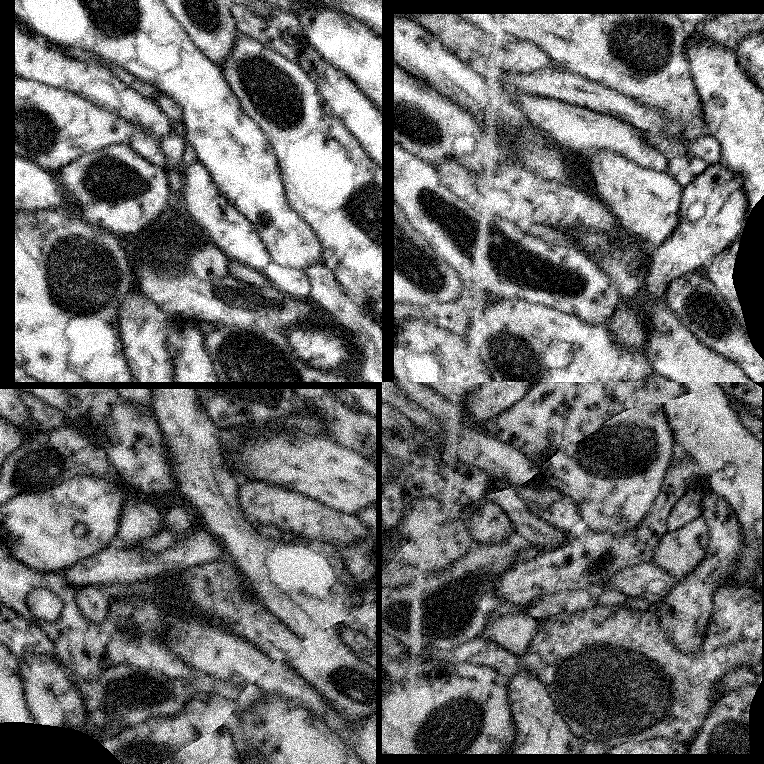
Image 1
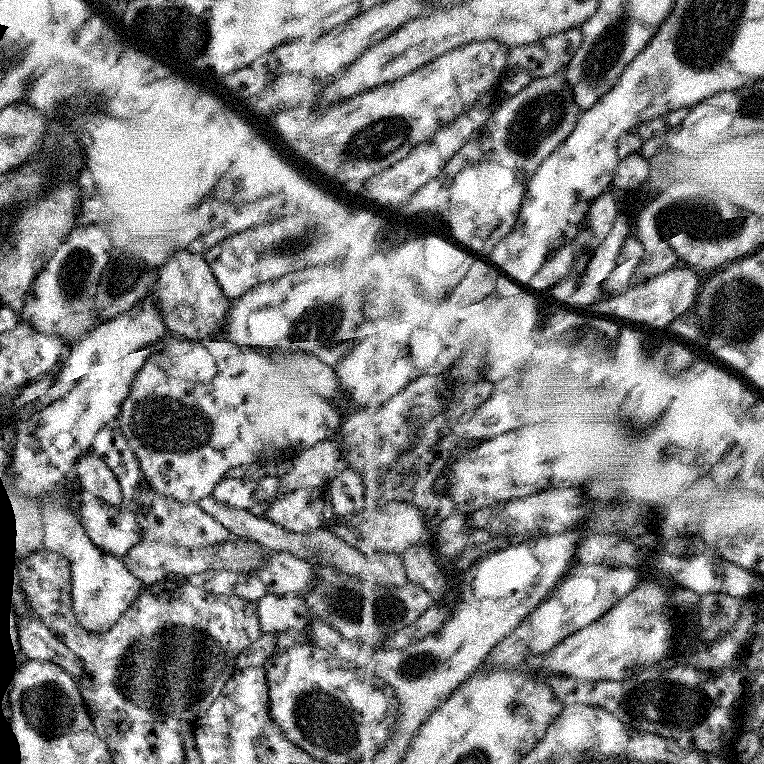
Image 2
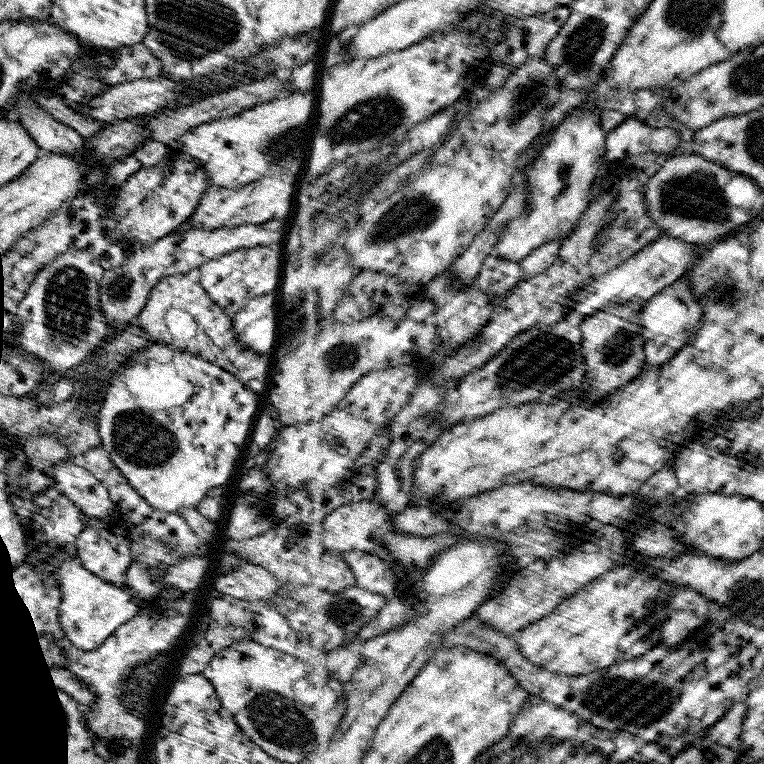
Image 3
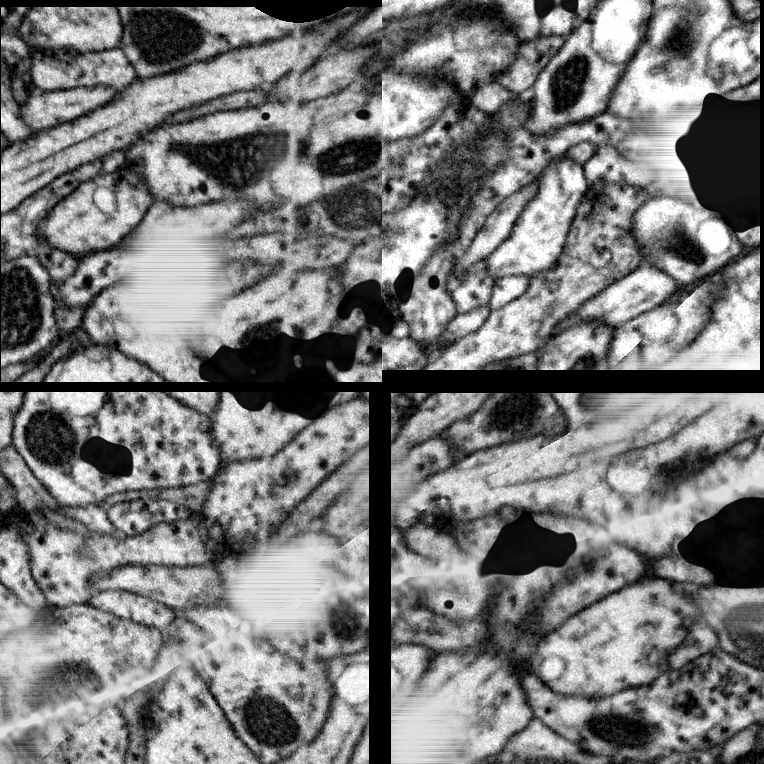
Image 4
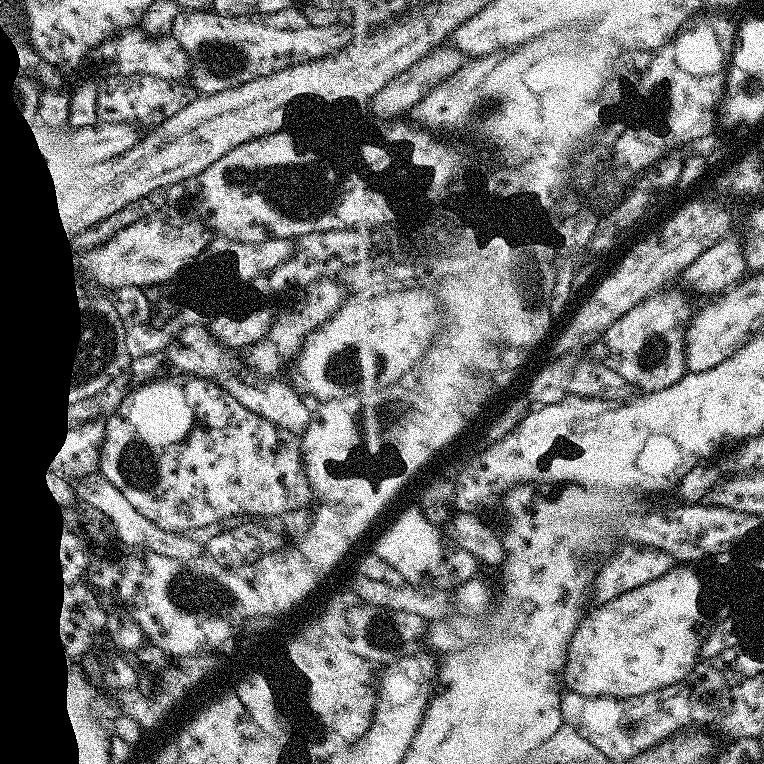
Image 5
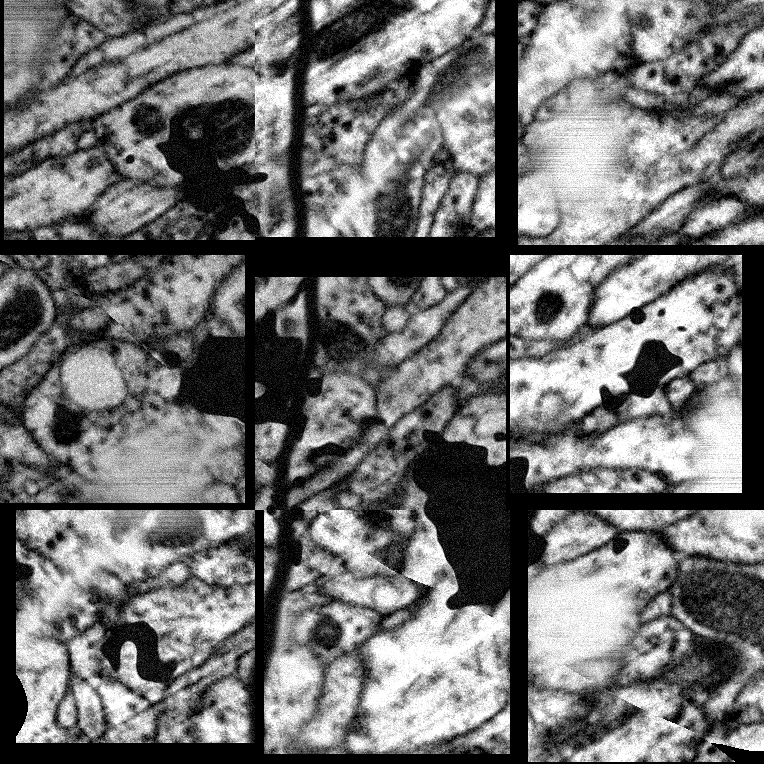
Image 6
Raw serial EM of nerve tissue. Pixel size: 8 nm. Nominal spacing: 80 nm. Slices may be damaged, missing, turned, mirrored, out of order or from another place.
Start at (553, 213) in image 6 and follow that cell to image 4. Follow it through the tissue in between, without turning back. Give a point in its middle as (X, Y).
(537, 241)

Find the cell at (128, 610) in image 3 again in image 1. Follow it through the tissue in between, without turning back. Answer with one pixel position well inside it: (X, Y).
(684, 615)

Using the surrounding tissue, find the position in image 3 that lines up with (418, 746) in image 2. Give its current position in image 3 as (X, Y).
(376, 739)

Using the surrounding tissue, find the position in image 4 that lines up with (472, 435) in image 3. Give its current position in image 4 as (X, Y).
(446, 478)

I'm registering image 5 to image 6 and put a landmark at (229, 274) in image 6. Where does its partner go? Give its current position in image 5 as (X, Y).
(326, 335)

